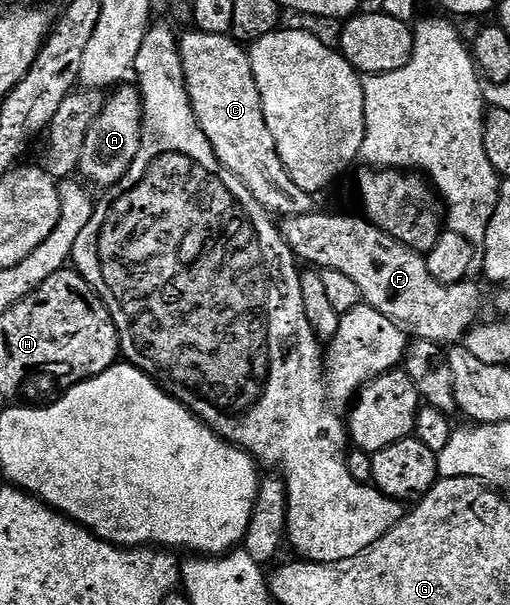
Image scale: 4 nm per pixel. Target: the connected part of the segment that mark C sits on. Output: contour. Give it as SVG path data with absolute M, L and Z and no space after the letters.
M194 32L178 39L179 55L183 61L183 79L191 97L191 107L199 121L199 127L205 132L209 144L219 157L219 163L235 175L240 183L243 182L249 189L259 189L267 198L275 198L275 206L284 210L284 215L294 216L300 212L312 209L312 195L306 194L292 180L291 173L283 166L281 156L275 147L273 136L265 124L263 115L263 101L253 76L253 68L248 51L234 38L226 34L205 34Z

